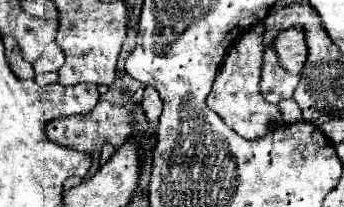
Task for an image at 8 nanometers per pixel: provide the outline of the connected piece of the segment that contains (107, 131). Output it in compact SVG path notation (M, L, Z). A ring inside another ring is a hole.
M138 88L132 94L132 100L124 106L116 106L110 102L98 102L96 108L90 114L82 114L82 116L72 116L72 118L58 118L54 122L46 124L46 132L48 138L64 144L64 146L72 146L76 150L84 150L84 152L96 152L102 148L104 142L110 142L114 146L122 146L126 142L126 134L132 132L134 126L134 118L132 118L132 104L142 100L142 88Z

